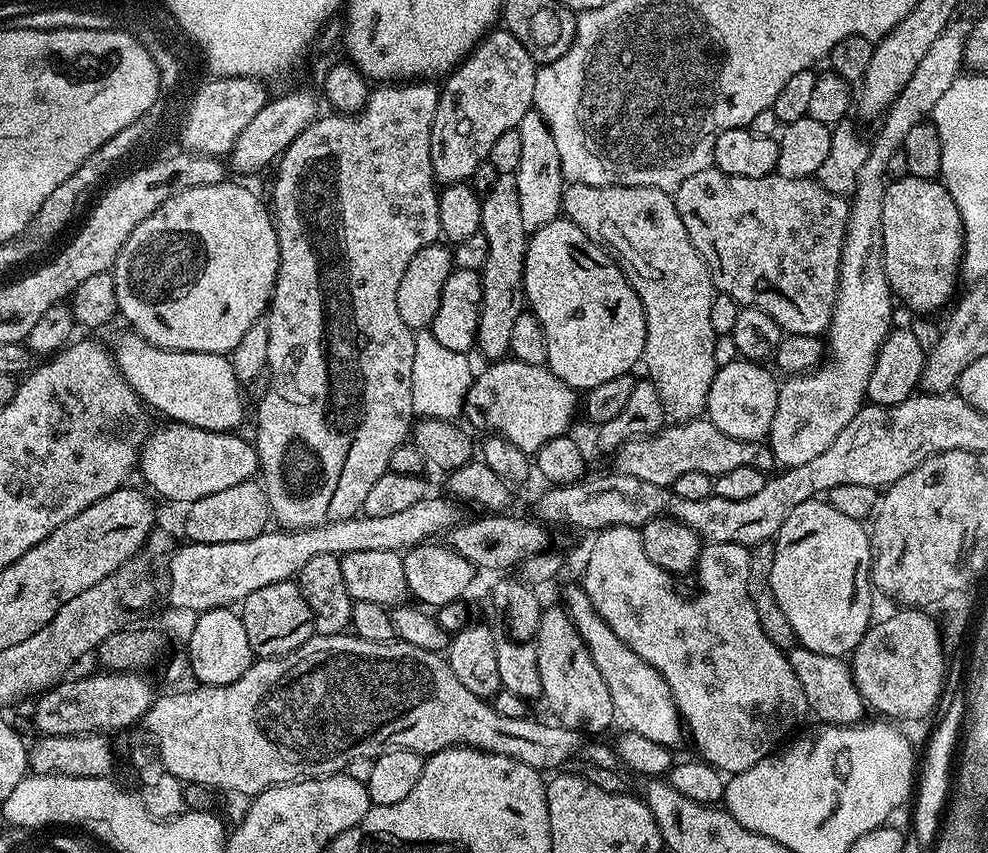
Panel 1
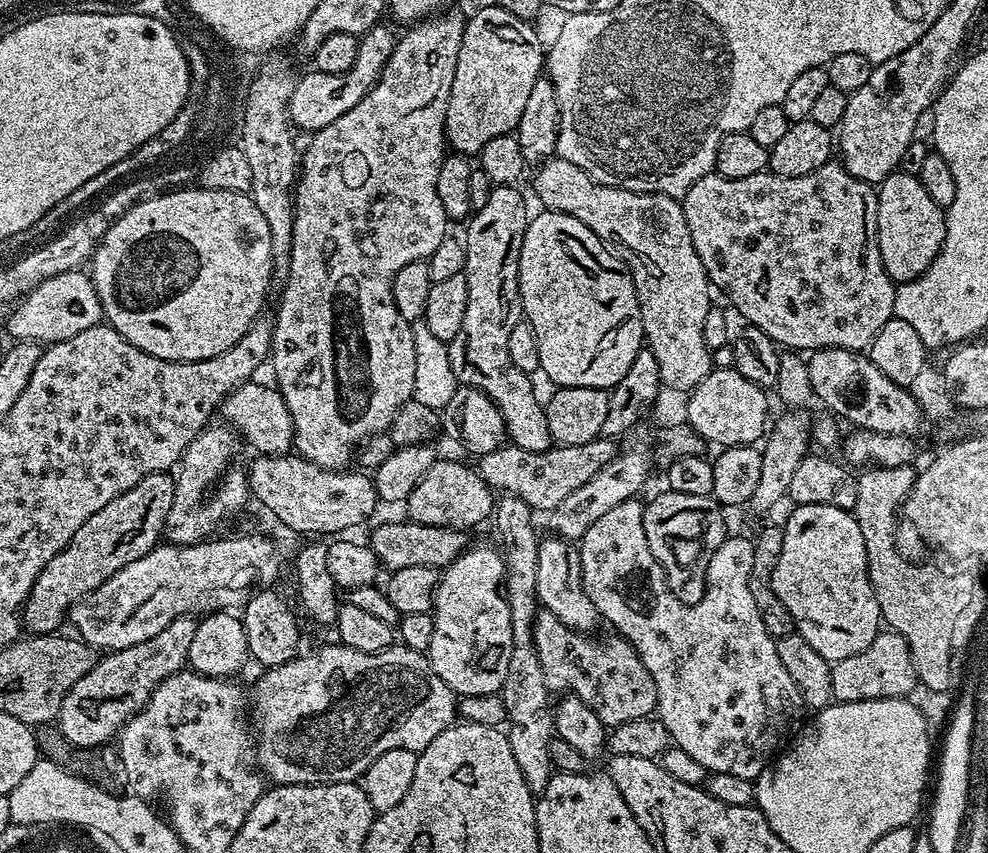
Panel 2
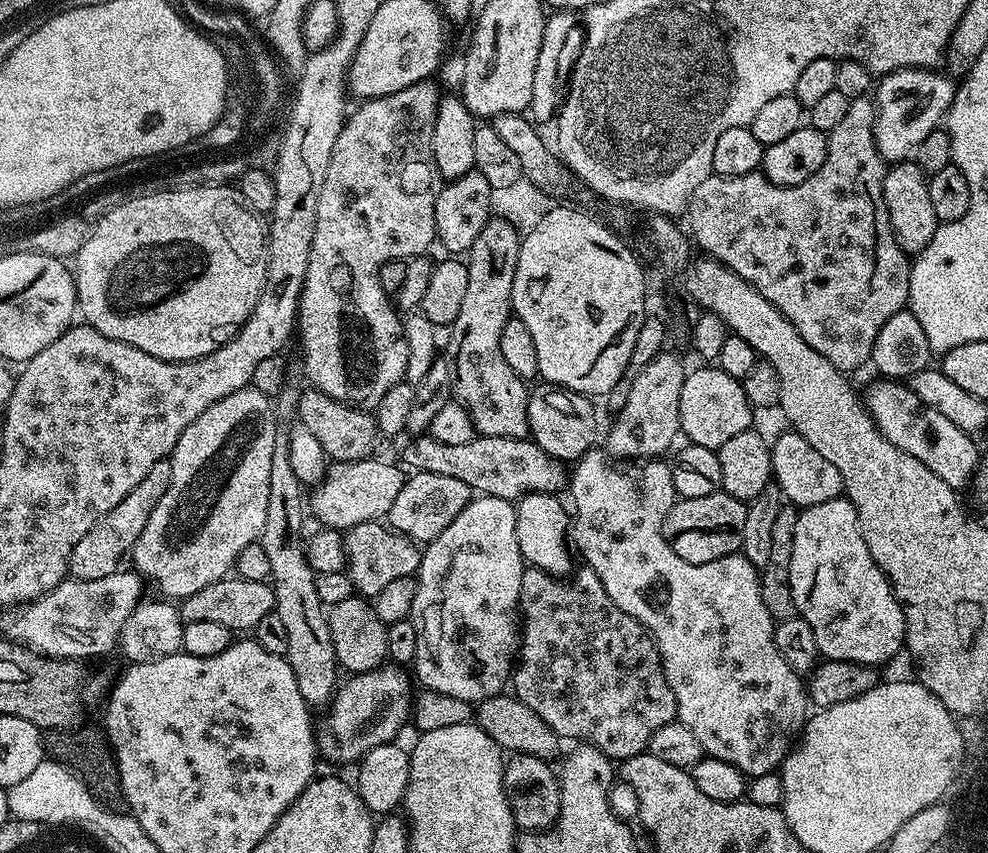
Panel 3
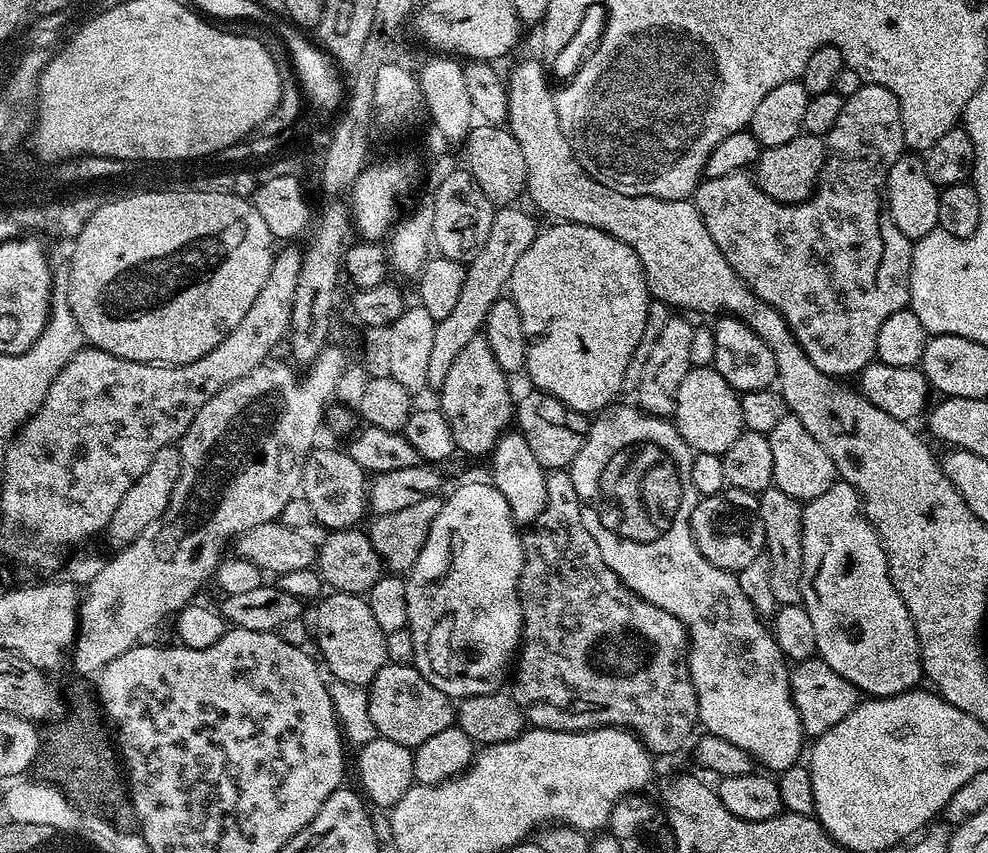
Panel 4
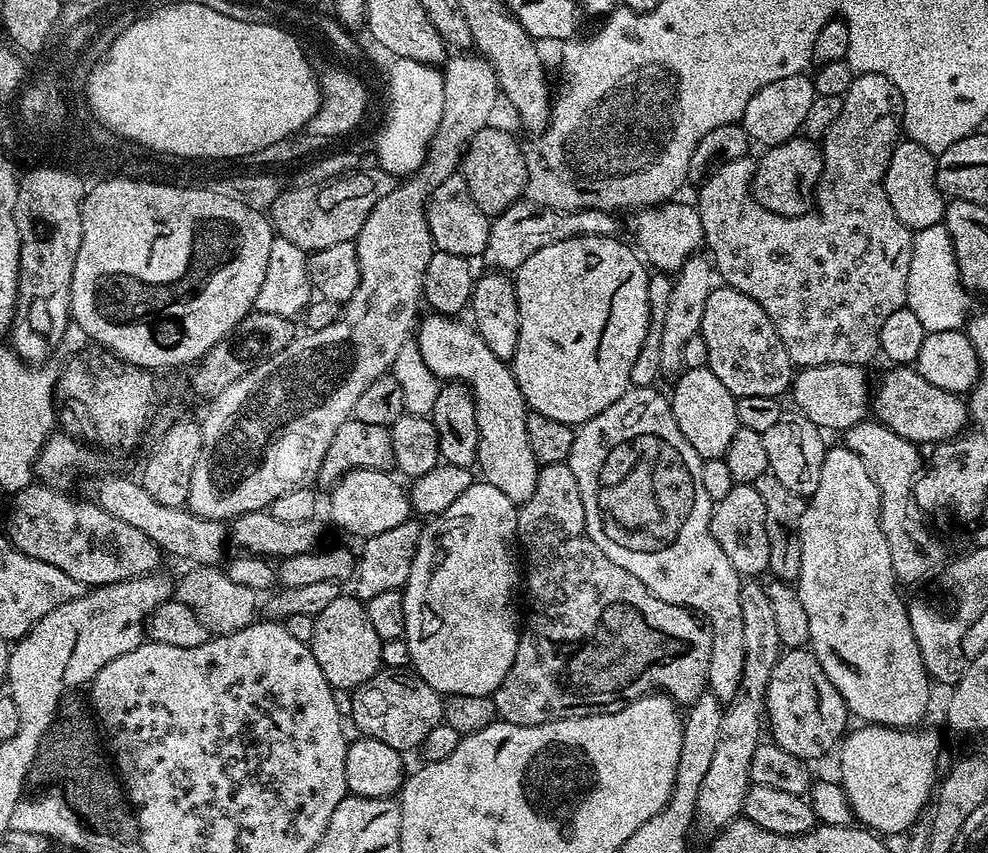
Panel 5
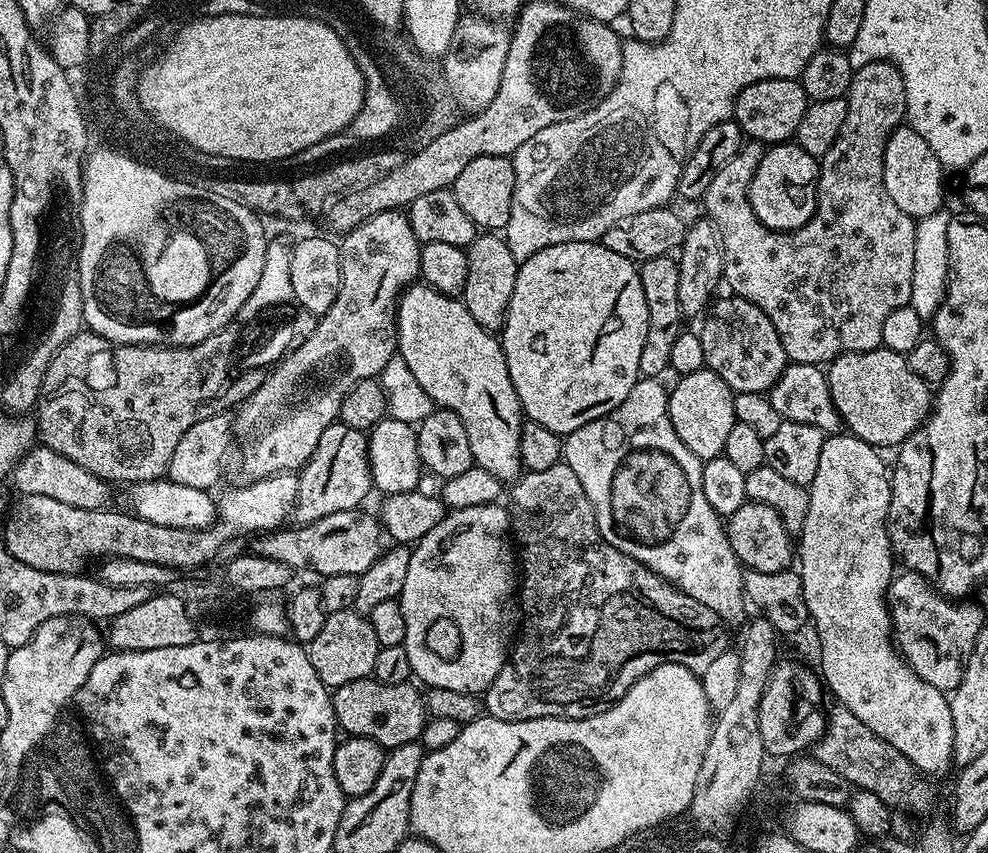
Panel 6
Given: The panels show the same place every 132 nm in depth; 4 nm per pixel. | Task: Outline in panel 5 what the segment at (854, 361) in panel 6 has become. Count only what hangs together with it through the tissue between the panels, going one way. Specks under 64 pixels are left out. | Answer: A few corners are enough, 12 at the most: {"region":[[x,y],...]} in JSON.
{"region":[[892,366],[870,396],[881,424],[917,446],[965,431],[968,405]]}

